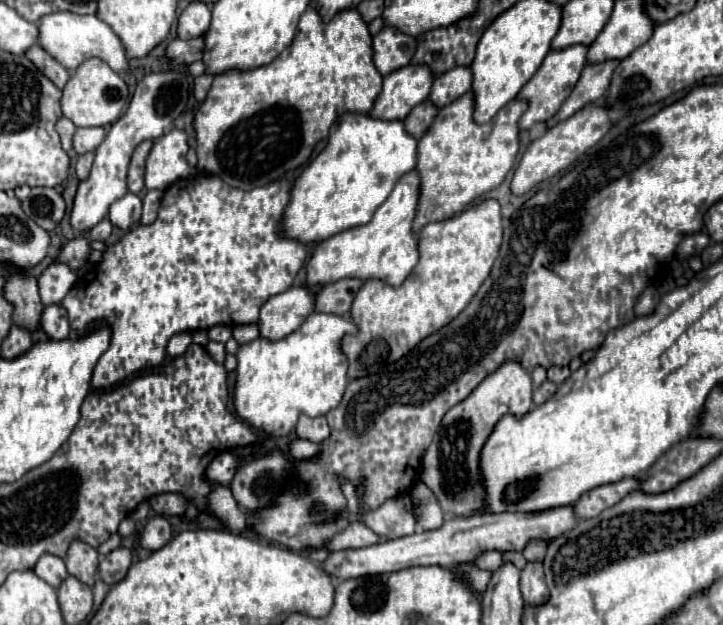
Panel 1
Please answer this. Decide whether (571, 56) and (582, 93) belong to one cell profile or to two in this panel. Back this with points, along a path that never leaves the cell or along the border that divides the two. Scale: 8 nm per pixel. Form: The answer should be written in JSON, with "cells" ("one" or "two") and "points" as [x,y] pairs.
{"cells":"two","points":[[545,124],[558,113],[564,101],[572,93],[576,83],[580,80],[584,67],[588,64]]}

